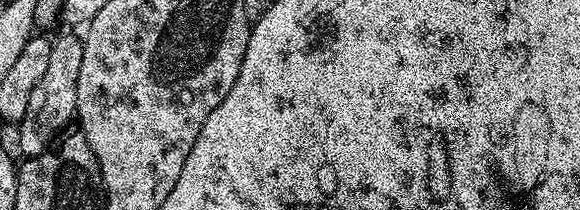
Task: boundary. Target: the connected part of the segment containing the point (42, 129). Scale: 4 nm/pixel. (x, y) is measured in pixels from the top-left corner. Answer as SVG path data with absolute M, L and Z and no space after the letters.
M67 32L52 41L49 52L49 65L37 88L29 96L29 108L25 108L25 116L17 123L19 130L19 150L23 158L32 158L44 154L47 147L59 137L60 133L72 125L77 108L77 76L81 72L81 56L83 55L83 38L78 33Z

